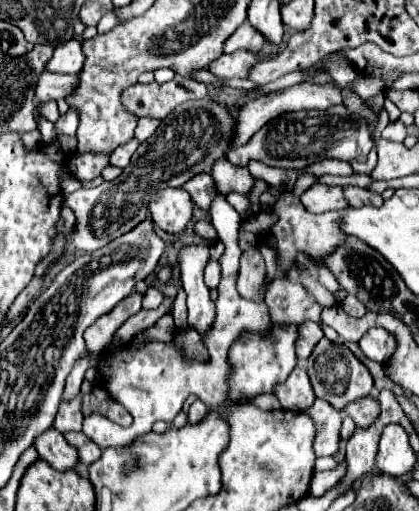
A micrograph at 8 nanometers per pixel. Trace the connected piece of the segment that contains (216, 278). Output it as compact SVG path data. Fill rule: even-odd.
M209 261L204 269L204 282L208 288L215 289L218 287L221 275L221 267L218 261Z

